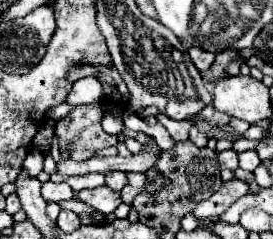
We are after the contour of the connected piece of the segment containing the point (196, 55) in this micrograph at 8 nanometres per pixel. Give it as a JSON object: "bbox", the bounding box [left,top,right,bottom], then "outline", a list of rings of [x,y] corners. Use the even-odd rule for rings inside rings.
{"bbox":[189,48,215,72],"outline":[[[191,48],[191,50],[189,50],[189,54],[191,54],[191,60],[193,60],[193,64],[195,64],[195,68],[197,68],[199,72],[209,70],[209,66],[211,66],[211,64],[213,64],[213,60],[215,60],[215,54],[203,52],[201,48]]]}

